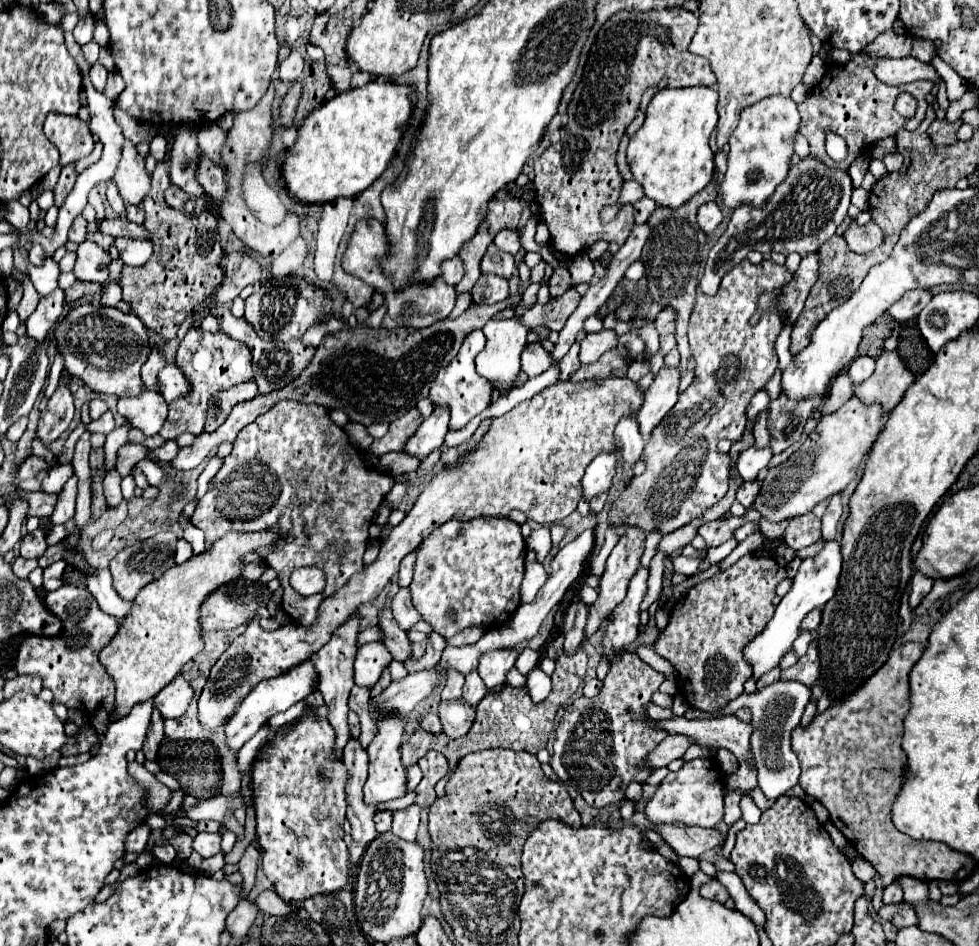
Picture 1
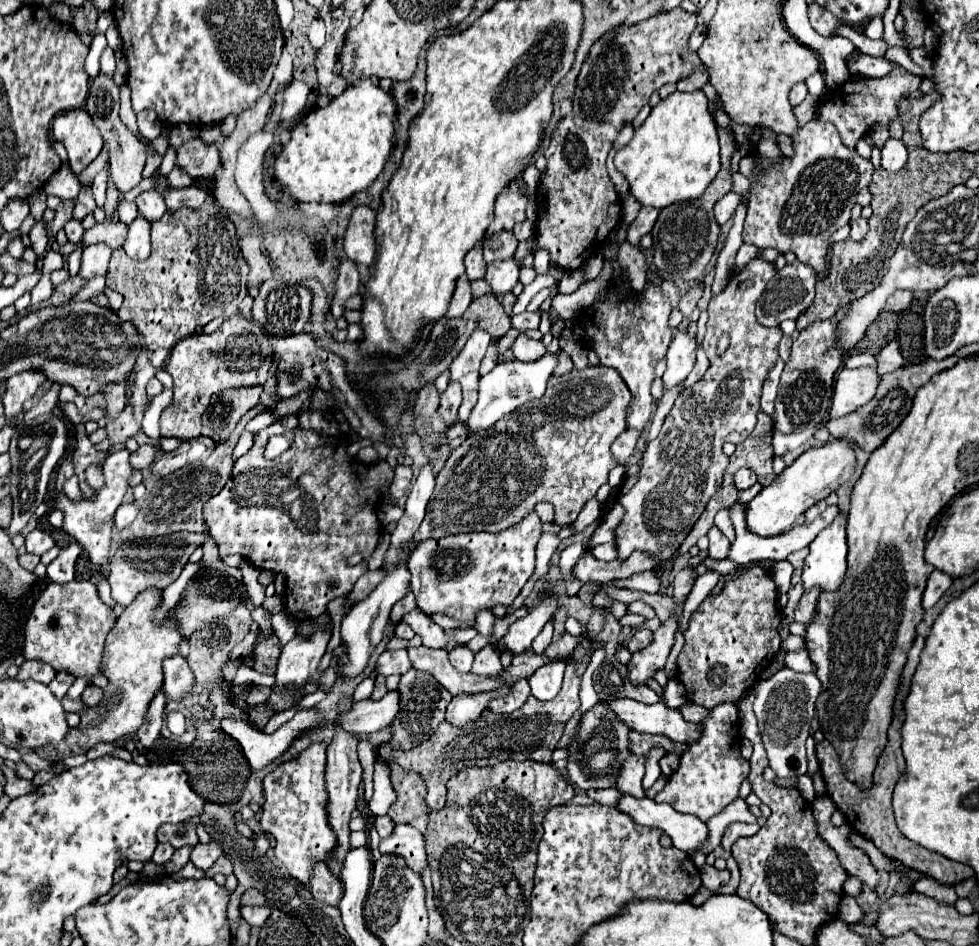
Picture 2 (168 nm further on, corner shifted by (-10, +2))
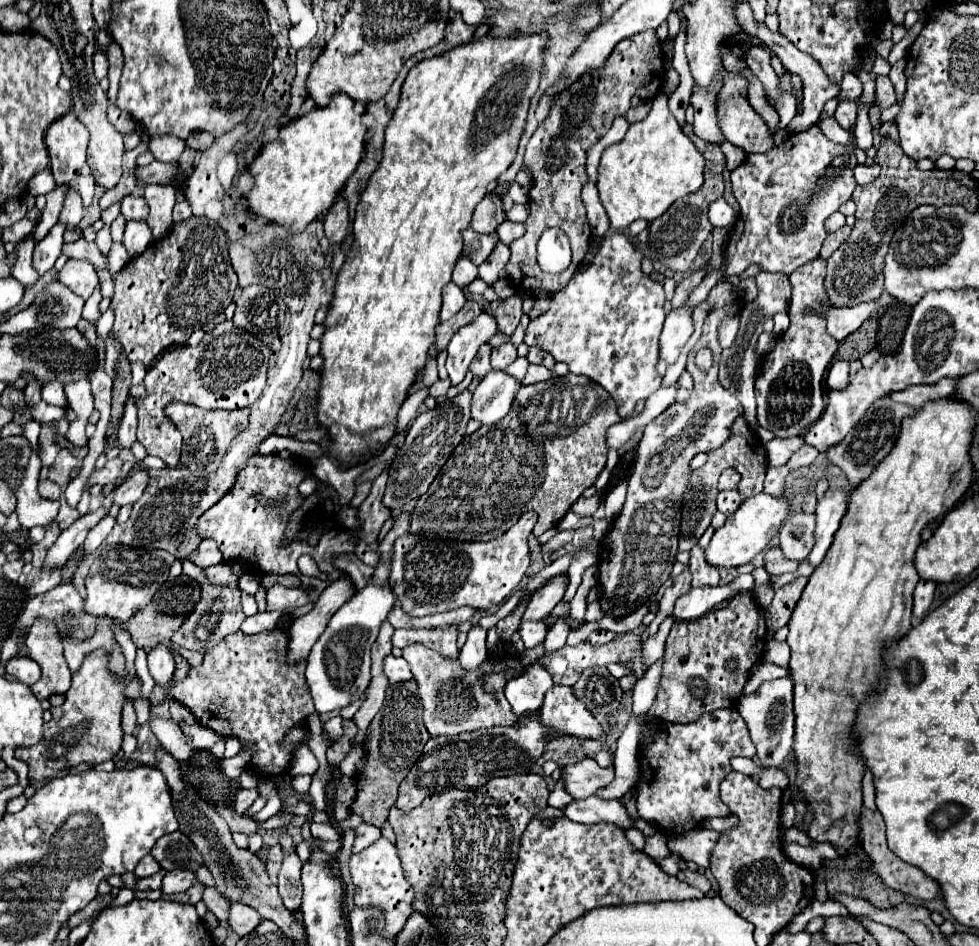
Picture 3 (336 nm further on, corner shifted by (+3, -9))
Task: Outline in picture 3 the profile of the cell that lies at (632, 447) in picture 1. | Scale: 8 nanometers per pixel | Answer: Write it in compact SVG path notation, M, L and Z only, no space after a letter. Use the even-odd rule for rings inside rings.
M611 231L591 265L573 275L569 285L559 293L551 293L549 309L533 319L525 331L523 343L527 347L539 347L541 351L553 355L555 361L569 365L569 371L583 375L599 383L617 403L621 419L627 419L635 411L635 403L651 395L661 385L661 375L657 373L659 361L659 335L665 321L665 293L663 283L651 279L641 271L641 251L635 247L635 241L629 235Z

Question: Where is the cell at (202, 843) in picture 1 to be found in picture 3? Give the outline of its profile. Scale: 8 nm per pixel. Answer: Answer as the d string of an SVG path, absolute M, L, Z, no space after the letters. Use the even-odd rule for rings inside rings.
M171 871L165 875L161 891L171 895L171 893L181 893L187 891L195 883L195 877L191 871Z

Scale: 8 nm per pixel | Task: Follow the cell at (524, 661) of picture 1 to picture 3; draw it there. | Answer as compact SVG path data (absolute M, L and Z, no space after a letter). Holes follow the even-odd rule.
M523 621L519 625L519 633L521 633L521 641L525 643L525 647L533 649L539 643L543 643L547 635L547 625L543 621Z

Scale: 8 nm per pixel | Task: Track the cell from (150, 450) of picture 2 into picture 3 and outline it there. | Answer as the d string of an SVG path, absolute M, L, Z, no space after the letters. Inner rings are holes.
M119 457L107 461L103 469L95 469L95 471L87 477L87 485L107 485L107 483L115 481L117 475L119 475L119 471L121 471L121 467L123 467L123 461L121 461Z

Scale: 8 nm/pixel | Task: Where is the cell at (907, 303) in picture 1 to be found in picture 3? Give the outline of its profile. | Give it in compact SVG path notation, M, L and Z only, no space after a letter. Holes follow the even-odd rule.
M859 303L855 307L833 307L827 313L827 333L837 339L843 341L849 333L857 331L861 327L861 323L865 319L869 319L873 313L877 313L877 303Z

